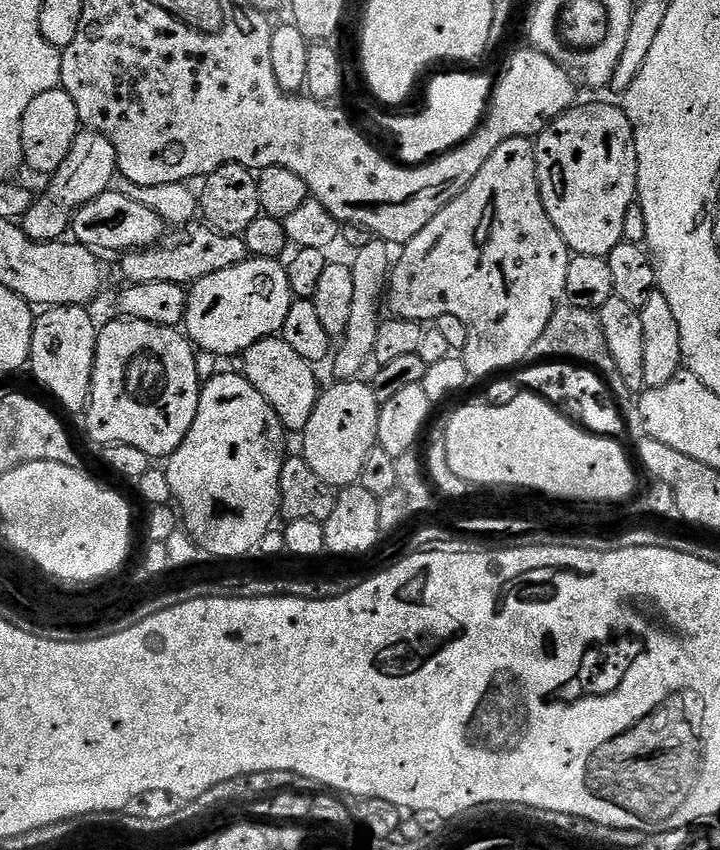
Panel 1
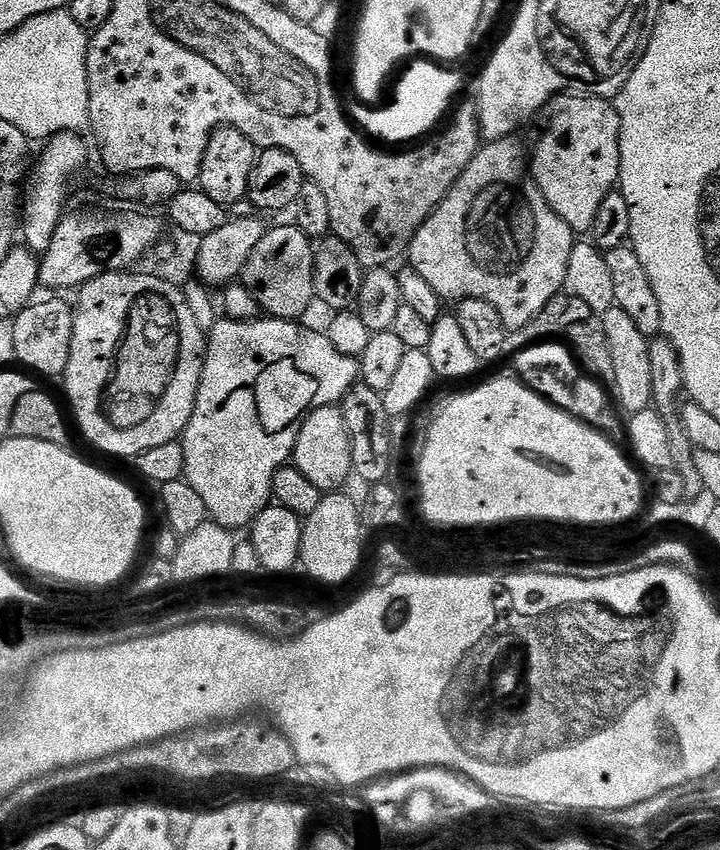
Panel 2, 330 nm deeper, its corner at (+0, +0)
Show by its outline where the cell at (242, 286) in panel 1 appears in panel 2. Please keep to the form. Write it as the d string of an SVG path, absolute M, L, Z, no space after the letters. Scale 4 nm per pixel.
M291 223L281 228L269 227L262 242L254 246L242 273L242 283L252 291L260 304L261 313L278 320L293 322L314 304L314 244L306 234Z

